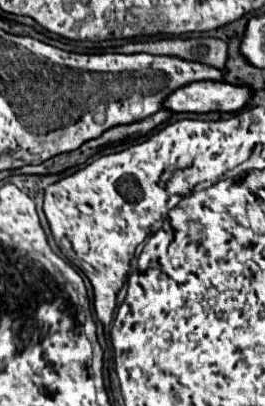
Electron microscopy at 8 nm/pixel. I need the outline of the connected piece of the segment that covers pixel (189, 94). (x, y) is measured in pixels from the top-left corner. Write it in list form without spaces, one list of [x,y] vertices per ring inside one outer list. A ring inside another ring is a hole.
[[[197,81],[173,91],[165,99],[165,109],[175,113],[239,111],[249,101],[247,87],[233,87],[225,81]]]

